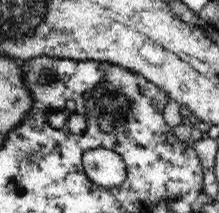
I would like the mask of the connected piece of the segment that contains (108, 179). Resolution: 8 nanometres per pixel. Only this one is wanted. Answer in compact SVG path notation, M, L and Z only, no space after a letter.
M104 148L91 149L83 153L83 170L94 185L106 190L121 187L127 177L121 155Z

